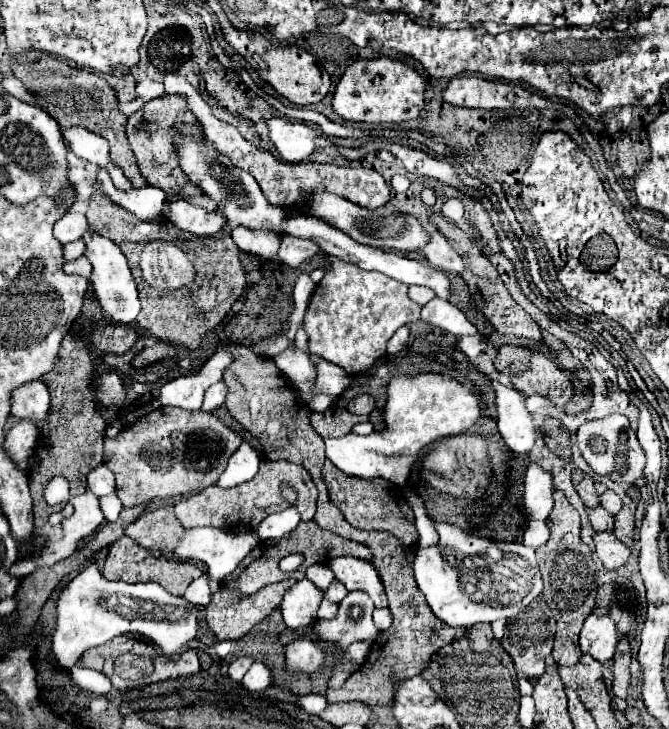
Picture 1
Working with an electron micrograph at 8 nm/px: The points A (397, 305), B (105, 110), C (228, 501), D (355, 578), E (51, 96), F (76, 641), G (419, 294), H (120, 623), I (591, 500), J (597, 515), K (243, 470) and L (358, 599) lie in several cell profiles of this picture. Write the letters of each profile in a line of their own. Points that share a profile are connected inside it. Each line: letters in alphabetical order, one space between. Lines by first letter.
A
B E
C
D
F H
G
I
J
K
L

